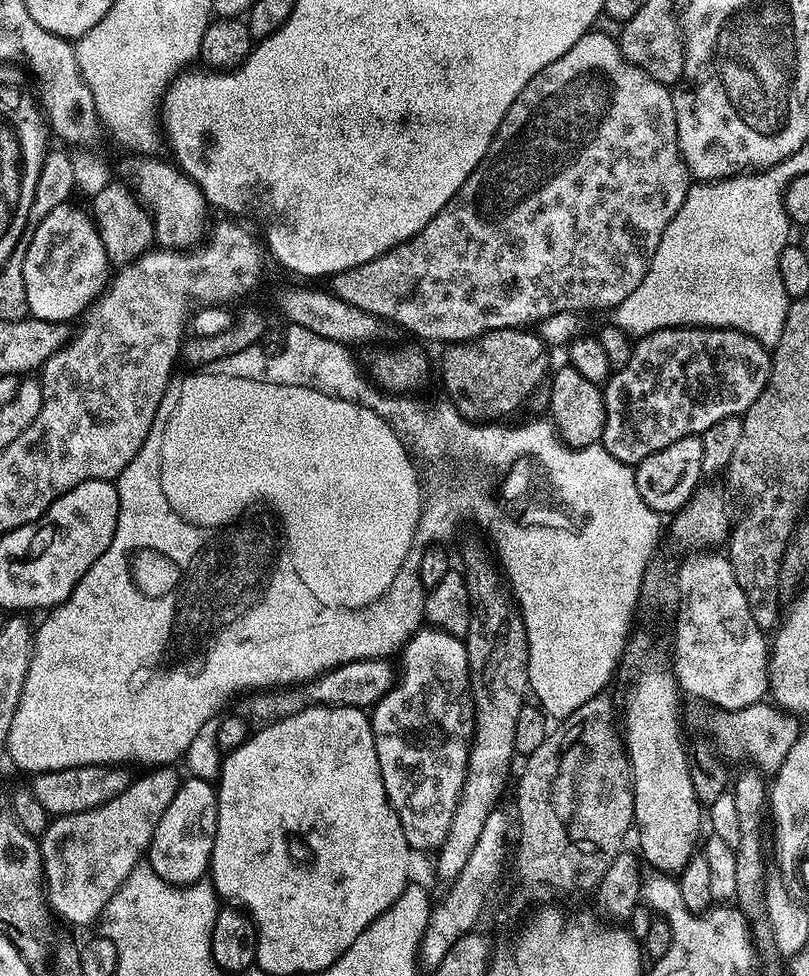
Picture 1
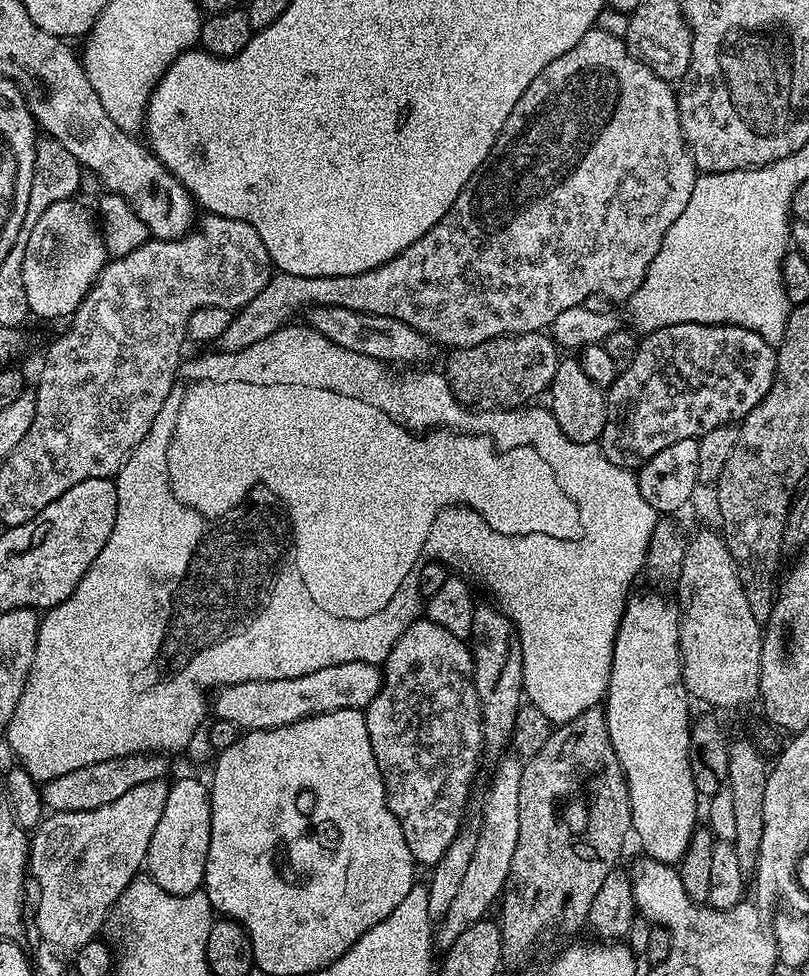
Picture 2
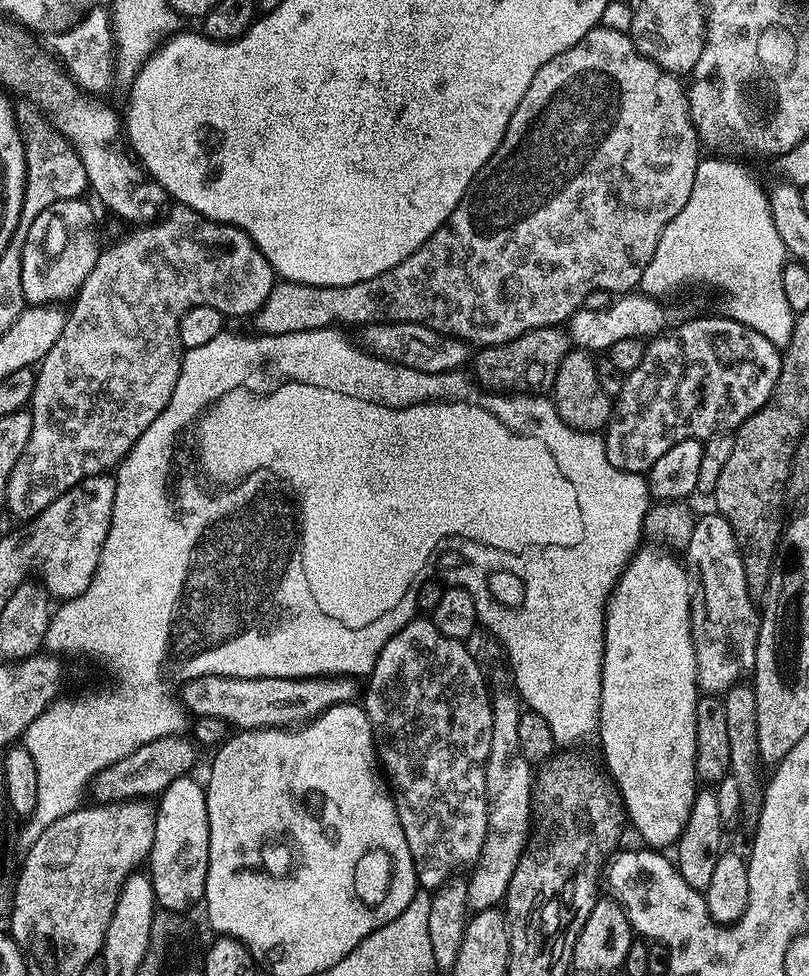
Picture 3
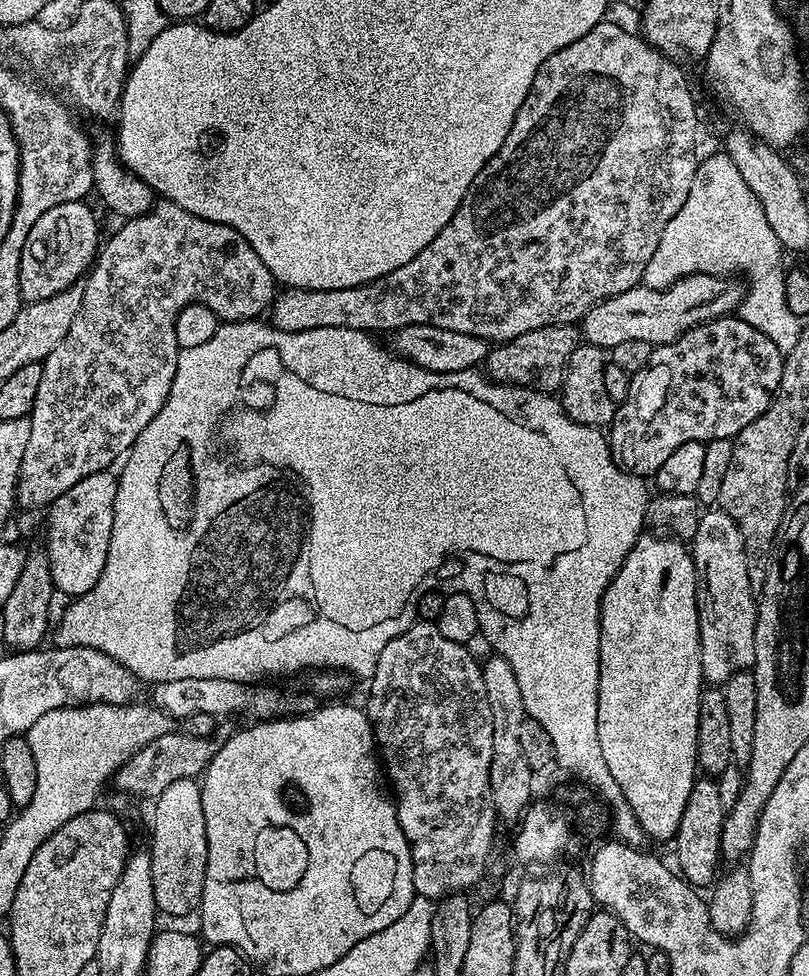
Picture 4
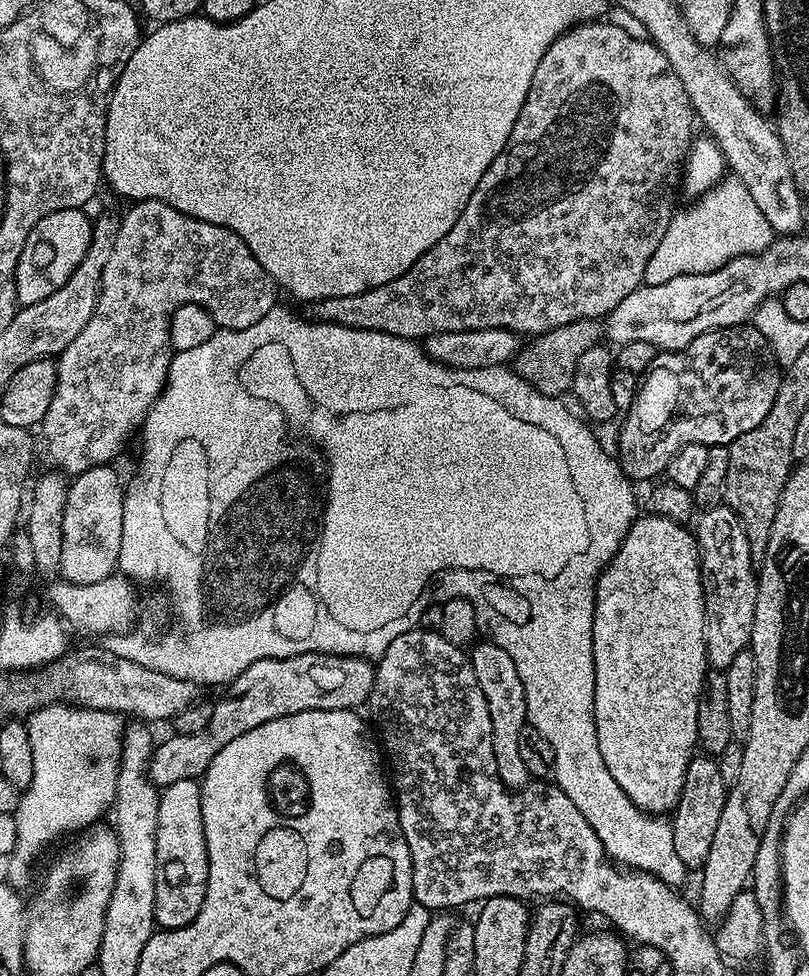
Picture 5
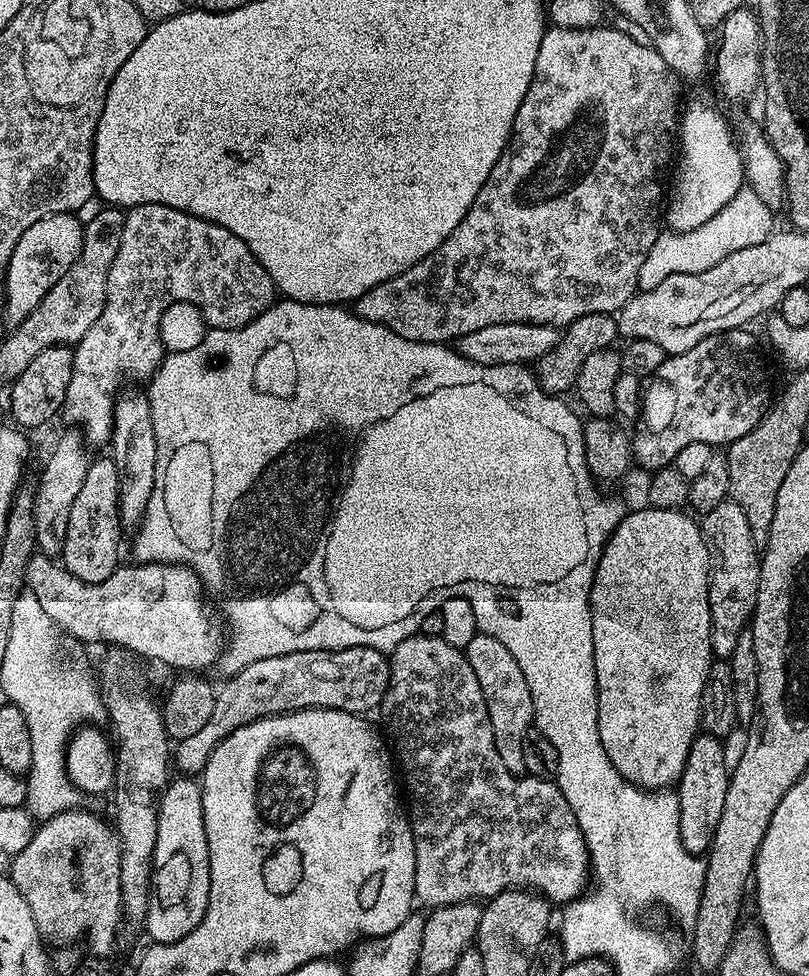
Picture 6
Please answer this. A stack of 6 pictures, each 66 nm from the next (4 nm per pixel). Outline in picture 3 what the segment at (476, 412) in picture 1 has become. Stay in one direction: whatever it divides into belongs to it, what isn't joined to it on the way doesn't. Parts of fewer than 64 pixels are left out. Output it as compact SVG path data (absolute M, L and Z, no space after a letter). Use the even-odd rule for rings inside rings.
M563 327L535 328L516 336L505 344L490 344L471 357L470 369L475 383L493 394L548 394L558 378L558 366L570 350L567 331Z

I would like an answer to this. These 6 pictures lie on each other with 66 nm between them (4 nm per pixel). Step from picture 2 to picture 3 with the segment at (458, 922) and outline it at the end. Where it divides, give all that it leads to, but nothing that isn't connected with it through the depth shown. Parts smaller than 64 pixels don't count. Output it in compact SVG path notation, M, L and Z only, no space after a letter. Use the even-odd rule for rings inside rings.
M509 692L492 696L490 754L488 761L484 763L486 831L480 841L480 857L471 869L472 876L467 877L468 907L473 913L495 908L507 897L510 878L518 866L530 835L534 768L518 746L518 718L522 704Z

